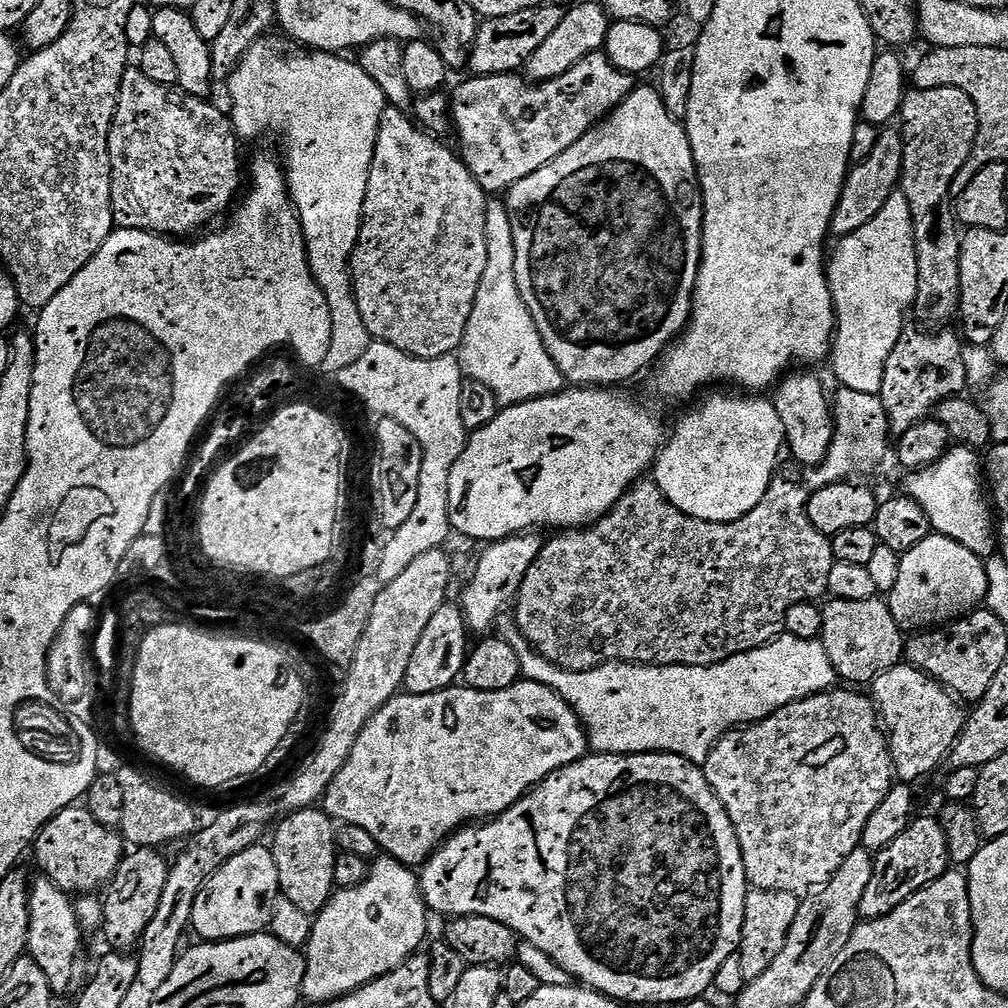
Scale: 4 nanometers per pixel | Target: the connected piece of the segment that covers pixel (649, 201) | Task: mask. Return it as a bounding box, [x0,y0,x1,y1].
[506,86,704,386]

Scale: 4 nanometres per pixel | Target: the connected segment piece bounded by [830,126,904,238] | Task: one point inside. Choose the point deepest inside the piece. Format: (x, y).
(869, 185)

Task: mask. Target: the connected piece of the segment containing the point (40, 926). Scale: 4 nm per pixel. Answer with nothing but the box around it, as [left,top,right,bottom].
[27,878,85,993]

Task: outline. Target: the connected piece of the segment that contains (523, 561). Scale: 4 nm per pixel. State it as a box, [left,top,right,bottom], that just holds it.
[458,530,545,633]

